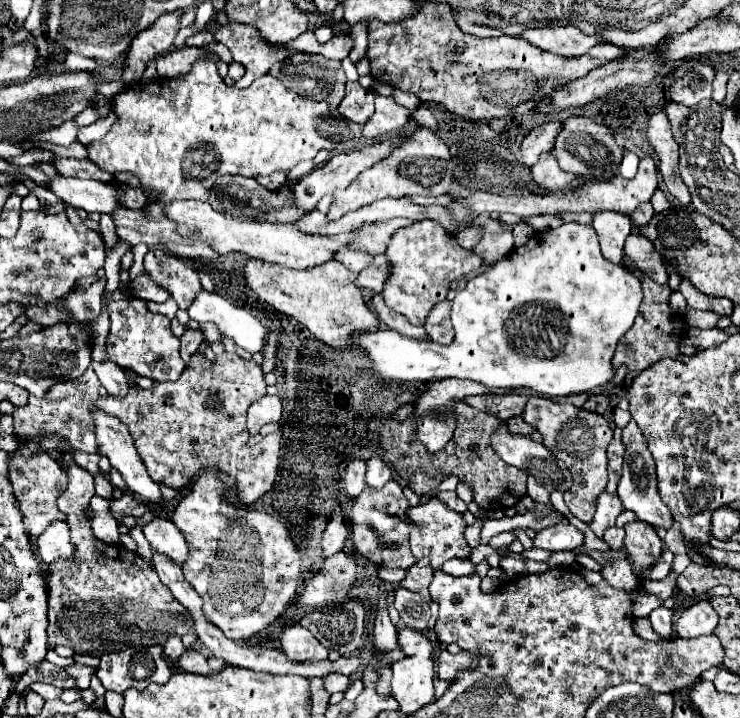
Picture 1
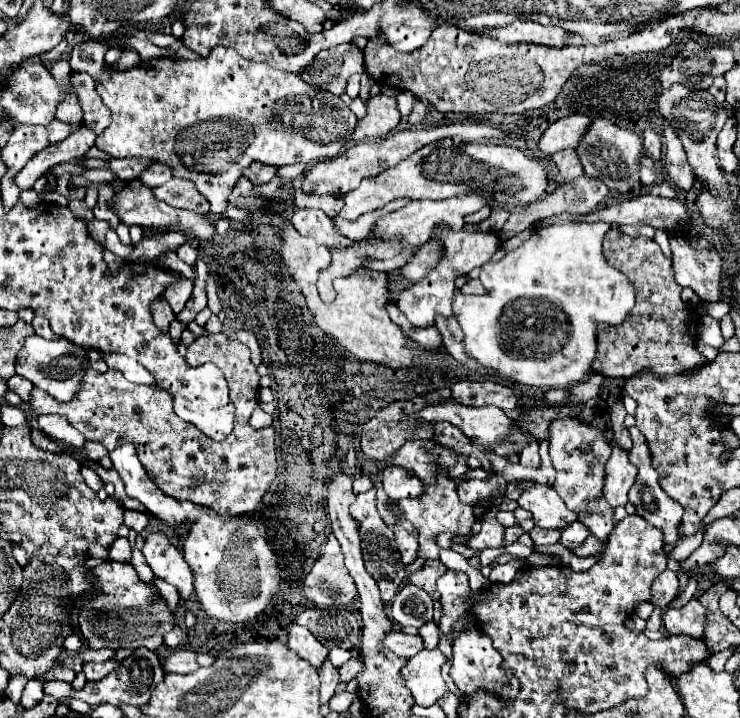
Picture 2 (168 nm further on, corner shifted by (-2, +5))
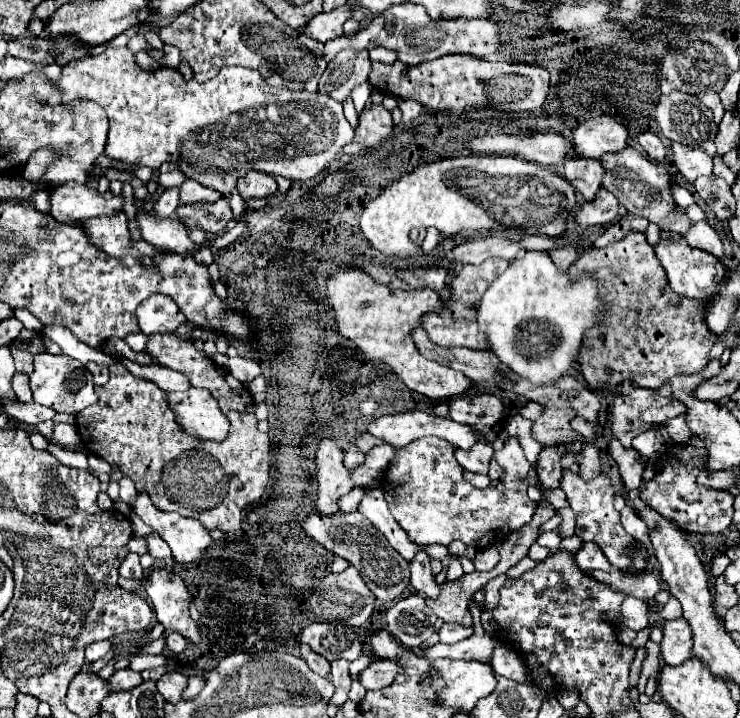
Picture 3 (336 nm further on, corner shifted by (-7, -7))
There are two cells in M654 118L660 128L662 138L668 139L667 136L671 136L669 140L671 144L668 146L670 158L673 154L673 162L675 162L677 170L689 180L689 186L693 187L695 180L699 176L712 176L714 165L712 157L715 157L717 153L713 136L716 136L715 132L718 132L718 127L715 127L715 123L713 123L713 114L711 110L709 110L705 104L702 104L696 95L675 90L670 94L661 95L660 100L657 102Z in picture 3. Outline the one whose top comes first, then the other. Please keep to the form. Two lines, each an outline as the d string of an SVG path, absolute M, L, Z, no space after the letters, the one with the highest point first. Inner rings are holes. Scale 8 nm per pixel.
M675 90L667 95L661 95L657 102L654 116L657 125L660 128L662 138L668 139L669 142L678 142L691 147L701 146L707 155L715 157L717 149L715 147L713 136L718 132L718 127L713 123L713 114L705 104L698 100L694 94L686 94Z
M671 142L668 146L670 158L673 154L673 162L677 170L689 180L689 186L693 187L699 176L712 176L714 162L712 156L707 155L701 146L691 147L678 142Z

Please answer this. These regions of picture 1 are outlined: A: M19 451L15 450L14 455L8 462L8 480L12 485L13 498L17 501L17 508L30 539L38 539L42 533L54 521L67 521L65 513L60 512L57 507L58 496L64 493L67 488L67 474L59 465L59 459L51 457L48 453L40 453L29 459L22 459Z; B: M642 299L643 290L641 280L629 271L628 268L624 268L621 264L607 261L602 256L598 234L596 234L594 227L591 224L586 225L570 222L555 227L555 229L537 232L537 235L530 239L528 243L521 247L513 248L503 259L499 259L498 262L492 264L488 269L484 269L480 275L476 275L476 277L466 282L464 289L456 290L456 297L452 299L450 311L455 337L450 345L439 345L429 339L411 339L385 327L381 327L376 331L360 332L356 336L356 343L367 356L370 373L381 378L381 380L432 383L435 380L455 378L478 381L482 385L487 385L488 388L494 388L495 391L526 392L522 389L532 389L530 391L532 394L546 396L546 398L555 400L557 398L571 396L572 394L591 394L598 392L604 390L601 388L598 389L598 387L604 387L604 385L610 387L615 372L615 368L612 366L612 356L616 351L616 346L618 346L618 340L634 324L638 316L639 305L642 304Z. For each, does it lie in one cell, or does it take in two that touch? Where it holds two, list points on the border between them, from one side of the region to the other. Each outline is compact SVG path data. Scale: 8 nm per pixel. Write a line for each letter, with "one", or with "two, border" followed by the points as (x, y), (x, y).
A: one
B: one

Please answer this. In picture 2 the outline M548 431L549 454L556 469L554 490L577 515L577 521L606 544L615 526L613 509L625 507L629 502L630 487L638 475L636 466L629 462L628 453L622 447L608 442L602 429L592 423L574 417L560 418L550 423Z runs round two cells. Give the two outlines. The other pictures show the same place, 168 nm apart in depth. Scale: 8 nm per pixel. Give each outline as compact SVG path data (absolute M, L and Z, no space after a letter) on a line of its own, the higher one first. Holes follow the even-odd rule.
M574 417L552 421L548 431L549 454L556 469L554 490L558 492L568 509L577 515L577 521L584 524L594 534L593 536L606 544L615 522L612 519L614 510L604 499L603 486L606 461L610 457L614 443L608 442L601 428Z
M613 445L610 457L605 465L603 495L612 509L625 507L630 487L634 485L638 470L629 462L628 453L622 447Z

